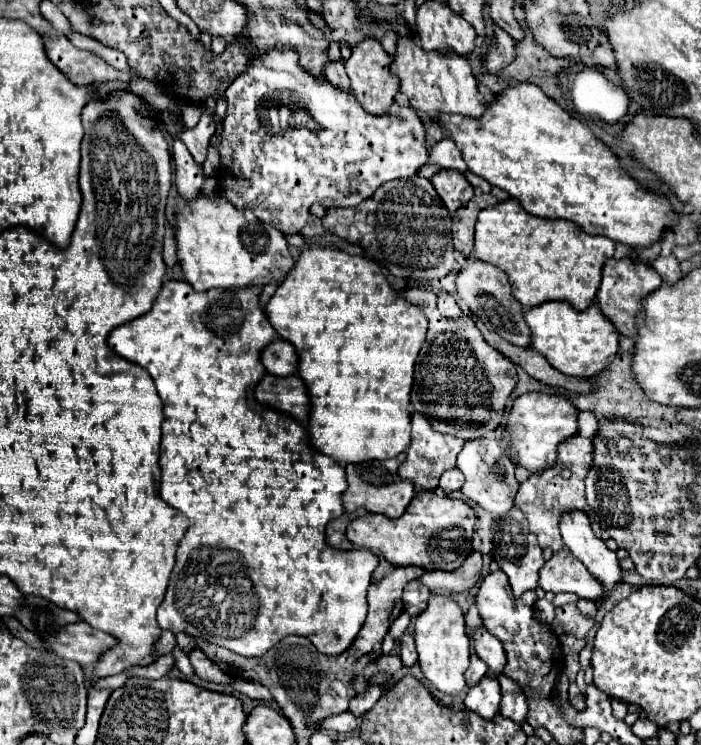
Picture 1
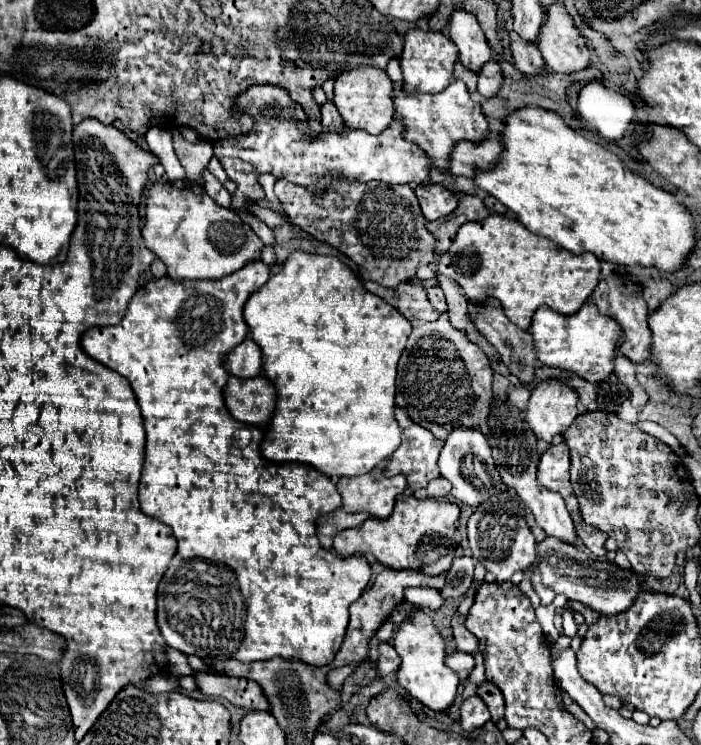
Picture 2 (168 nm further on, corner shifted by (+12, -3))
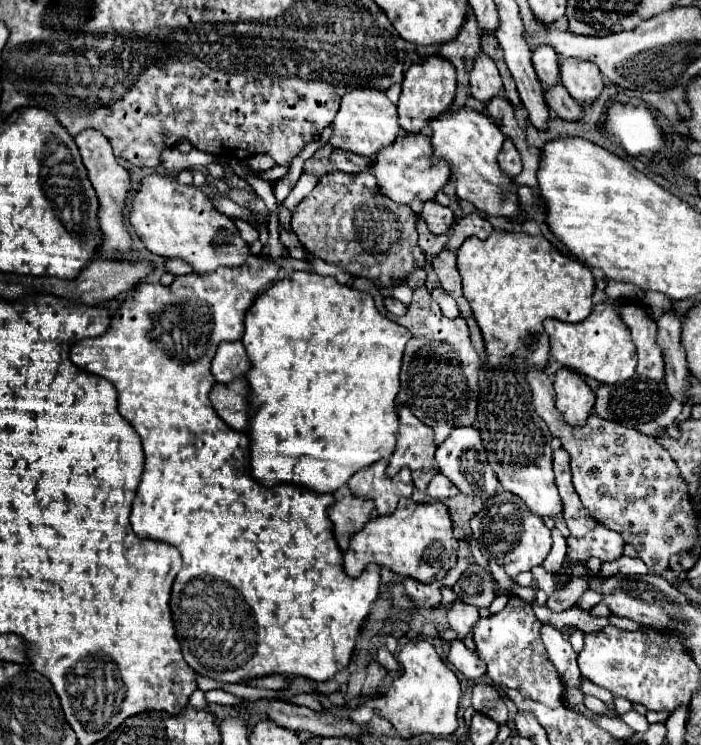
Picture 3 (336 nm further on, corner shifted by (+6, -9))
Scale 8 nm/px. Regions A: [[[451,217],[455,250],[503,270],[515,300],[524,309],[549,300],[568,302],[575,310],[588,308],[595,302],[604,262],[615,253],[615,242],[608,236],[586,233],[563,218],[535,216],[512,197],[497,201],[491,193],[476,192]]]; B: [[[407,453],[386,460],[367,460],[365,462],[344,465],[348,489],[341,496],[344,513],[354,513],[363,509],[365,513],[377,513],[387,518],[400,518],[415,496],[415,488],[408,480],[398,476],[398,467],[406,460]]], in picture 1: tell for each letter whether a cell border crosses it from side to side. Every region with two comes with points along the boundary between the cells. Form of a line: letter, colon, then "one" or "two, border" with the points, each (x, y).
A: two, border (497, 201), (494, 205), (485, 207), (476, 217), (471, 254)
B: one

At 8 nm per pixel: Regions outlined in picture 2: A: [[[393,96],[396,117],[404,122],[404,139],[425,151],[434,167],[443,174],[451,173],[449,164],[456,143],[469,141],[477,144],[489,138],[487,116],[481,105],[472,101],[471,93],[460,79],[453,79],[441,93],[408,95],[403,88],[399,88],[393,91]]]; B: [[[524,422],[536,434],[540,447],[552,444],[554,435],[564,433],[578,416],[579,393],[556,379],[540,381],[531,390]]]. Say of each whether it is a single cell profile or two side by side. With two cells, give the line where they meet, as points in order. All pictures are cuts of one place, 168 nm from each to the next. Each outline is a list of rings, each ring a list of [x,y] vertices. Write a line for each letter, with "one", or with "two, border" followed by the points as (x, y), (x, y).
A: one
B: one

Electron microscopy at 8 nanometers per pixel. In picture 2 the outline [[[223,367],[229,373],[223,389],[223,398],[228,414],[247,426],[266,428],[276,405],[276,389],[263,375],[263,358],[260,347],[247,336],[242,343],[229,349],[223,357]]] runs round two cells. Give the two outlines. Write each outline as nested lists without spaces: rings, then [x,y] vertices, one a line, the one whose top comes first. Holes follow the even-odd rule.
[[[247,336],[242,343],[229,349],[223,357],[223,367],[229,376],[240,379],[263,374],[263,358],[260,347]]]
[[[265,375],[240,379],[229,376],[223,389],[228,414],[247,426],[266,428],[276,405],[276,389]]]

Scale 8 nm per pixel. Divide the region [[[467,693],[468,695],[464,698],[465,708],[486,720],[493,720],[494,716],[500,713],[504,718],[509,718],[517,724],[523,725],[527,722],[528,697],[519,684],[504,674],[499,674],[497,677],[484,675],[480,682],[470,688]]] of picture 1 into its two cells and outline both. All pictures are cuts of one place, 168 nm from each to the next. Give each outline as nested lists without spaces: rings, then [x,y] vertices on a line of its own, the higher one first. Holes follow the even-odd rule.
[[[484,675],[476,686],[468,690],[464,698],[466,709],[486,720],[493,720],[497,716],[502,701],[502,691],[497,677]]]
[[[499,674],[497,680],[502,691],[499,713],[504,718],[509,718],[509,720],[523,725],[527,722],[529,704],[524,690],[512,678],[508,678],[504,674]]]

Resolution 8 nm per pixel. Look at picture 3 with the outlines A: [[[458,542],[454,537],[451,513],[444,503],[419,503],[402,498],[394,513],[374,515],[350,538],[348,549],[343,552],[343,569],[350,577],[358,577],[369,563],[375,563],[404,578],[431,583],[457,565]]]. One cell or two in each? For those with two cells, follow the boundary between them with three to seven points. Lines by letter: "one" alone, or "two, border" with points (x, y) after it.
A: one

